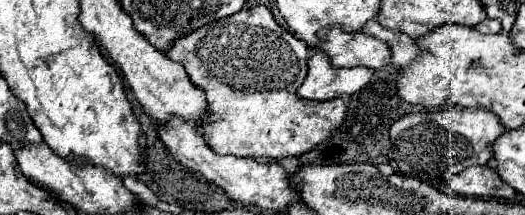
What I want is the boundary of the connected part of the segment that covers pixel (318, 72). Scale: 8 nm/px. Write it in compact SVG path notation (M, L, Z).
M314 52L308 60L308 76L298 88L298 96L306 100L332 100L340 96L352 96L370 82L372 74L374 72L366 66L358 66L354 70L330 66L330 58L326 58L326 54Z

